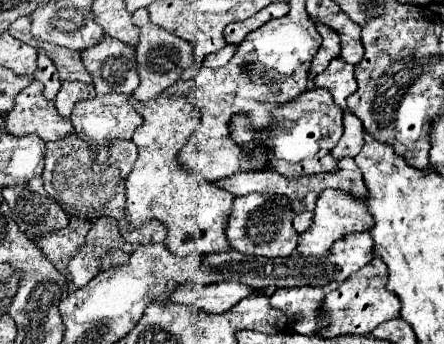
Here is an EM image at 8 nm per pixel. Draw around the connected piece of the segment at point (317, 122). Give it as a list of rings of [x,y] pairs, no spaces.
[[[312,87],[296,99],[288,101],[286,105],[276,107],[272,111],[272,123],[268,129],[248,131],[248,117],[244,113],[234,115],[234,119],[230,121],[230,137],[238,141],[244,155],[248,155],[248,147],[264,145],[268,149],[268,169],[282,173],[288,179],[338,171],[338,159],[334,159],[330,151],[332,147],[336,147],[338,139],[342,137],[342,131],[342,109],[334,103],[330,91],[318,87]]]

